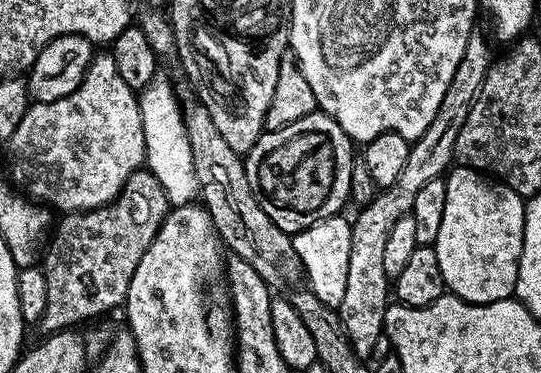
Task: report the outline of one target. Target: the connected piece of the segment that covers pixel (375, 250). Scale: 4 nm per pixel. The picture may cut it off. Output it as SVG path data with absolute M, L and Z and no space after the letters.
M479 30L472 31L469 42L465 42L465 54L461 54L461 62L457 62L453 82L449 82L449 90L445 90L445 98L441 98L441 106L437 106L437 114L433 114L433 122L429 122L421 138L410 141L409 158L405 158L405 166L401 166L401 174L397 174L397 178L387 188L379 188L375 197L367 205L358 209L359 213L356 214L355 220L353 216L350 221L349 275L345 277L345 294L341 297L341 306L337 311L345 326L345 334L350 338L358 356L370 357L370 352L379 344L379 336L381 340L384 335L383 323L389 303L389 277L385 274L385 246L389 243L389 234L393 226L401 222L401 218L410 216L413 201L421 191L421 186L425 186L425 182L440 179L452 167L455 160L457 134L461 134L461 126L465 126L465 118L469 118L469 110L485 82L485 74L491 69L492 63L493 55L491 56L491 48L487 45L486 38L479 33Z

